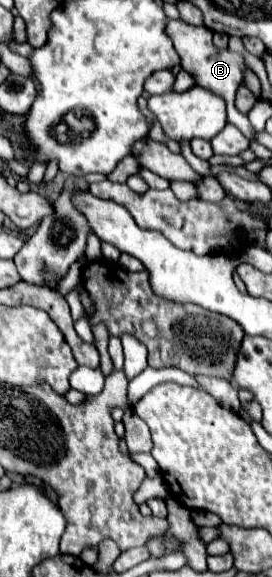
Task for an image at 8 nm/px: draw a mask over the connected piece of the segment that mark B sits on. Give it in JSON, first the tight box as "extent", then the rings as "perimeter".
{"extent":[169,21,255,141],"perimeter":[[[169,21],[169,37],[173,39],[173,45],[181,57],[181,69],[187,71],[197,85],[209,89],[209,91],[217,91],[217,95],[221,95],[227,101],[227,119],[231,125],[235,125],[237,129],[243,131],[243,135],[249,141],[255,141],[255,129],[251,127],[251,123],[235,109],[235,93],[239,89],[239,85],[245,79],[245,71],[249,69],[245,57],[237,51],[227,49],[217,49],[213,45],[213,33],[207,27],[193,27],[187,25],[183,21]]]}

